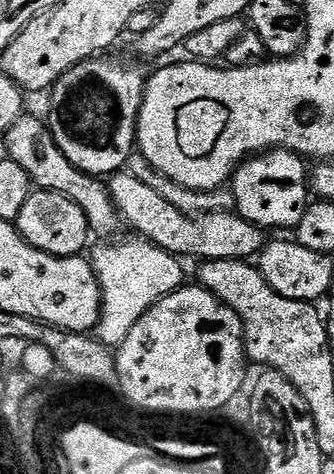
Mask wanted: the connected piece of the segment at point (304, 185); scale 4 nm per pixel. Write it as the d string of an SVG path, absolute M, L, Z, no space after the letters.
M288 149L264 151L244 161L229 182L239 216L264 231L294 231L301 223L301 215L305 215L309 201L309 169L303 165L306 165L304 158Z

